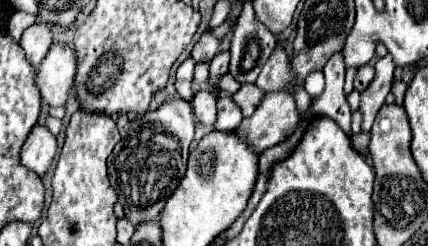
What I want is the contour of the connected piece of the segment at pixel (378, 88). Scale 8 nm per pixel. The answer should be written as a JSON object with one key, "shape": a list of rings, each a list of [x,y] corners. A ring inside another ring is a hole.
{"shape":[[[389,54],[379,58],[377,64],[375,64],[375,70],[377,70],[375,80],[367,86],[367,90],[361,92],[361,108],[359,110],[363,114],[363,132],[371,130],[371,124],[373,124],[373,120],[377,116],[377,110],[385,102],[385,96],[391,90],[393,70],[395,70],[393,58]]]}

